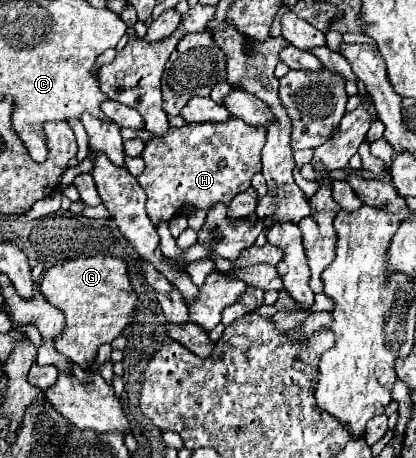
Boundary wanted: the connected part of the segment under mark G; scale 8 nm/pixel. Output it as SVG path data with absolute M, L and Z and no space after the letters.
M109 255L79 257L51 267L41 281L41 293L51 305L65 313L65 331L55 339L55 349L83 369L91 367L103 343L111 343L123 333L135 319L137 305L141 303L131 287L127 261Z

